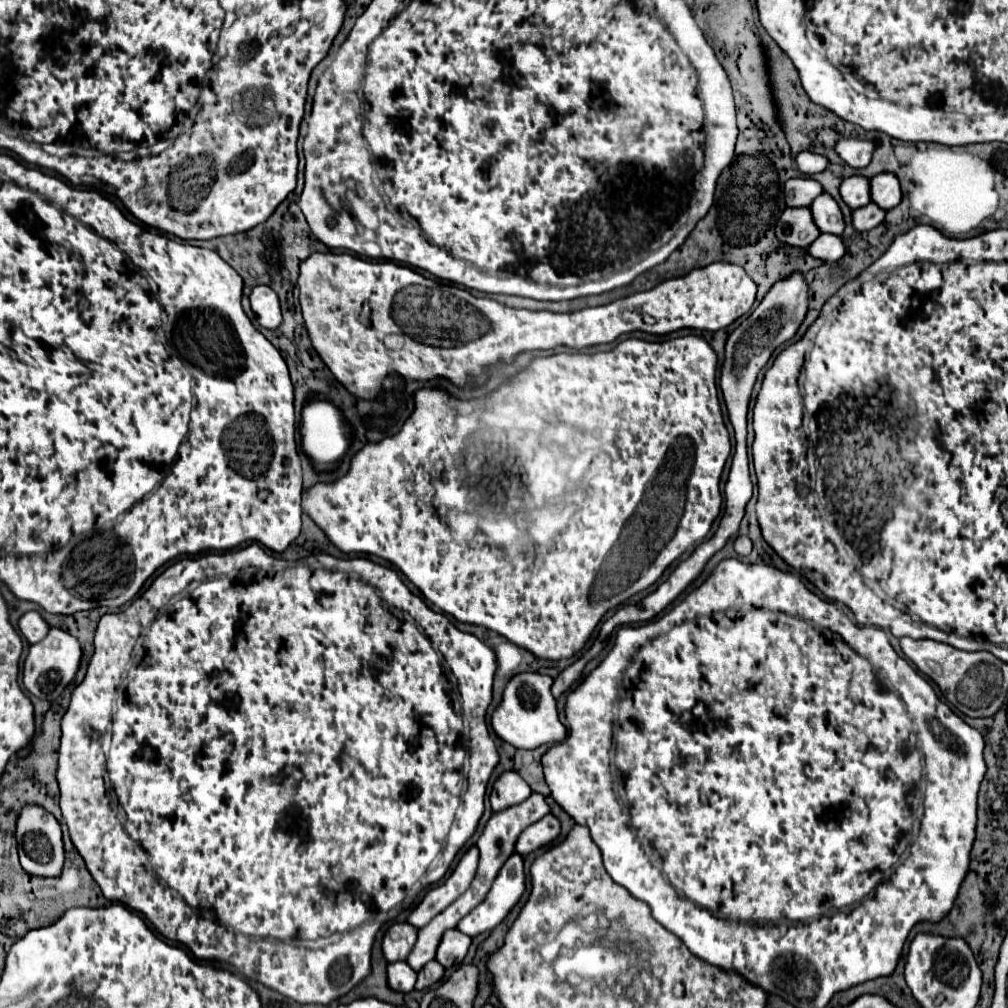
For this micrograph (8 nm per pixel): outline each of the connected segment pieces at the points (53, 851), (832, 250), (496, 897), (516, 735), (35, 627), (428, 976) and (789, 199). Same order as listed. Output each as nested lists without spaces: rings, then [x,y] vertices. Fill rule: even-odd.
[[[24,804],[22,812],[16,820],[16,844],[18,844],[18,856],[20,864],[28,874],[34,876],[56,876],[62,870],[64,864],[64,846],[62,846],[62,832],[58,820],[36,804]]]
[[[820,234],[808,248],[806,252],[818,260],[824,262],[834,262],[842,258],[842,238],[840,236],[830,236],[830,234]]]
[[[512,854],[500,868],[498,876],[494,878],[486,898],[470,914],[466,914],[456,928],[466,936],[478,936],[490,932],[506,918],[512,906],[520,900],[524,888],[526,886],[524,886],[522,856]]]
[[[522,672],[510,678],[502,692],[502,702],[492,712],[490,724],[498,738],[514,748],[538,748],[540,744],[556,744],[566,738],[566,726],[558,718],[556,700],[550,696],[550,684],[554,680],[536,672]]]
[[[26,612],[20,620],[18,620],[18,632],[20,636],[28,642],[28,644],[36,644],[40,642],[46,632],[48,632],[48,624],[44,622],[44,618],[38,612]]]
[[[430,960],[420,972],[418,972],[418,980],[416,980],[416,990],[424,990],[428,986],[434,986],[442,980],[444,976],[444,968],[436,962],[436,960]]]
[[[792,178],[784,184],[784,202],[788,208],[810,206],[818,194],[822,194],[822,186],[812,178]]]

